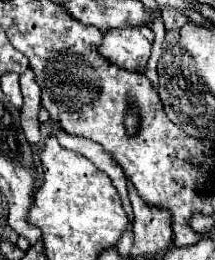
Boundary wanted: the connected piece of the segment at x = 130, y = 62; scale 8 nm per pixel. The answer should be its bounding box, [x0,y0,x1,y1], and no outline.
[97,26,153,72]

